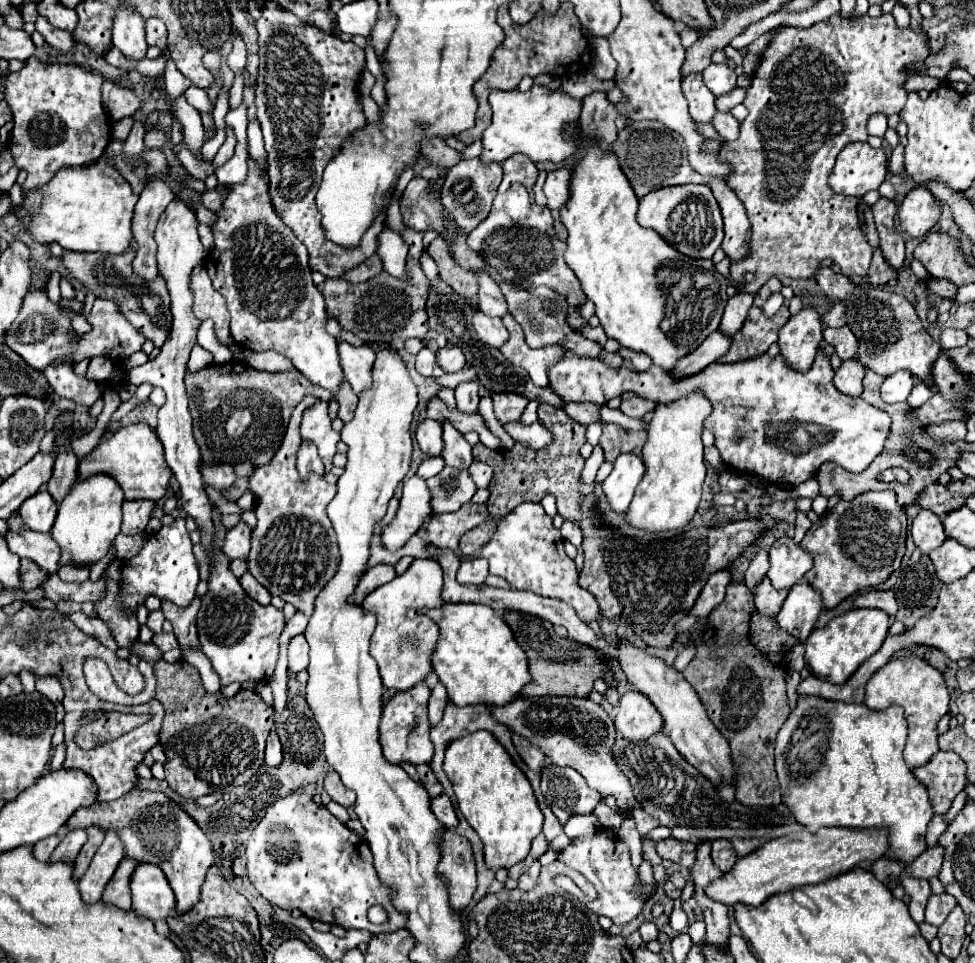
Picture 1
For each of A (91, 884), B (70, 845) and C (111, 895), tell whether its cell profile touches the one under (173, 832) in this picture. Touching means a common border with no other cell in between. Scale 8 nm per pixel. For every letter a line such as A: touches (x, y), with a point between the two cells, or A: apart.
A: touches (120, 839)
B: touches (78, 828)
C: touches (134, 858)

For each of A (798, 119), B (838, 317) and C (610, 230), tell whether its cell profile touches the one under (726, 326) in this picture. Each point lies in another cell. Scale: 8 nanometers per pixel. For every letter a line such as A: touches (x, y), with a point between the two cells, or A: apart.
A: touches (746, 292)
B: apart
C: touches (722, 314)

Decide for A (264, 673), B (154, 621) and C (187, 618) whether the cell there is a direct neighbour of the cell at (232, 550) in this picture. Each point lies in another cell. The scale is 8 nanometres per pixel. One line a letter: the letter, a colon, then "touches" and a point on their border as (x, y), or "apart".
A: touches (225, 555)
B: apart
C: apart

